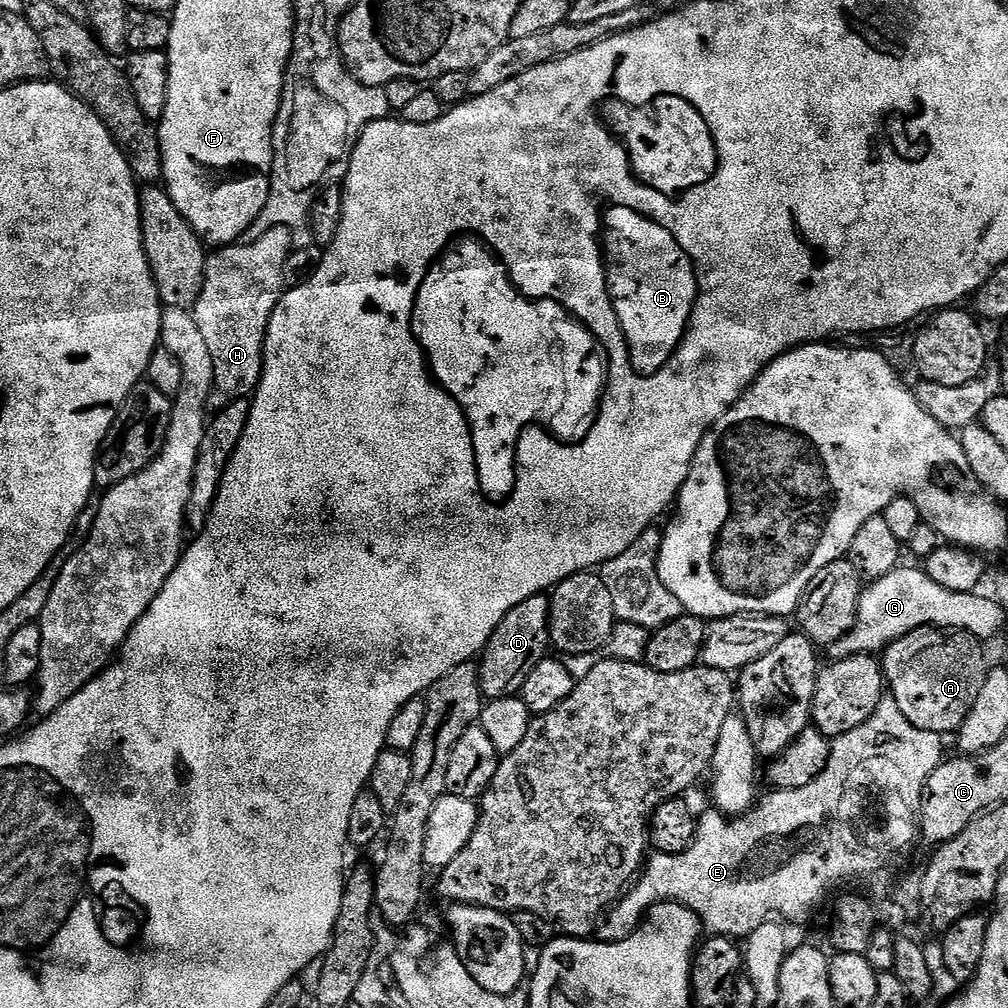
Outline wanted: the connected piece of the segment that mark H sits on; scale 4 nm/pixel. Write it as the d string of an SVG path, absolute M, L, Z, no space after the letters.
M275 224L253 243L224 245L215 249L205 259L202 293L190 311L202 338L205 339L211 361L214 362L214 382L210 401L213 409L222 409L232 400L251 397L260 385L260 375L264 369L265 332L268 329L270 315L274 312L274 306L285 291L282 266L285 265L293 246L292 232L289 228Z

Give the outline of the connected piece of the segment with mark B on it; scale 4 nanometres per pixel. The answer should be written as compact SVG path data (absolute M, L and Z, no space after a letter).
M612 212L606 231L612 259L612 300L623 321L628 360L634 370L653 373L669 360L688 327L697 296L695 268L686 252L674 245L666 232L632 212Z

